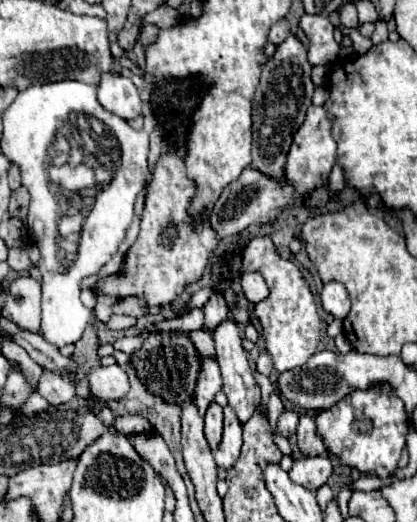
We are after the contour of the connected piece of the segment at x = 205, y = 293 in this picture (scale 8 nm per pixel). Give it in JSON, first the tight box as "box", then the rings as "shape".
{"box":[190,287,214,307],"shape":[[[202,287],[202,289],[198,289],[198,291],[192,295],[192,299],[190,299],[190,307],[202,307],[202,305],[210,299],[212,293],[214,293],[212,287]]]}

